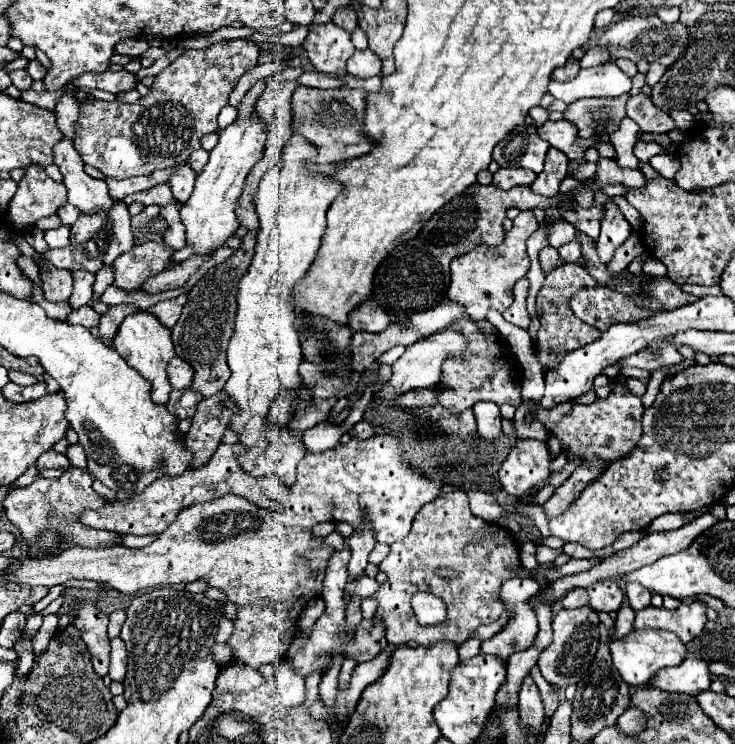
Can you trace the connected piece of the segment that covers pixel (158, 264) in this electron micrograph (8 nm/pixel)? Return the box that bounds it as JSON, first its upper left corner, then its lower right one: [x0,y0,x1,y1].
[114,242,174,290]

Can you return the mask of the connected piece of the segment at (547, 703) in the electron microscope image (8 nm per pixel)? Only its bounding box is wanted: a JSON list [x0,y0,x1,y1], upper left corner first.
[530,666,560,718]

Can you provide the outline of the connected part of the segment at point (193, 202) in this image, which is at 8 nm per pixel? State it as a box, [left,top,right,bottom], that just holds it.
[180,112,268,254]

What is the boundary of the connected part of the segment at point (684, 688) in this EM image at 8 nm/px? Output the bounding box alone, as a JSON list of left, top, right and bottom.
[652,654,712,694]

